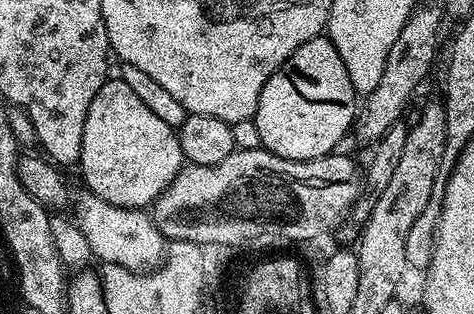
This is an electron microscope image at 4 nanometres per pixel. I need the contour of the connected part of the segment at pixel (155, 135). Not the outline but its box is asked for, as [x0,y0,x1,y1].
[77,79,185,210]

